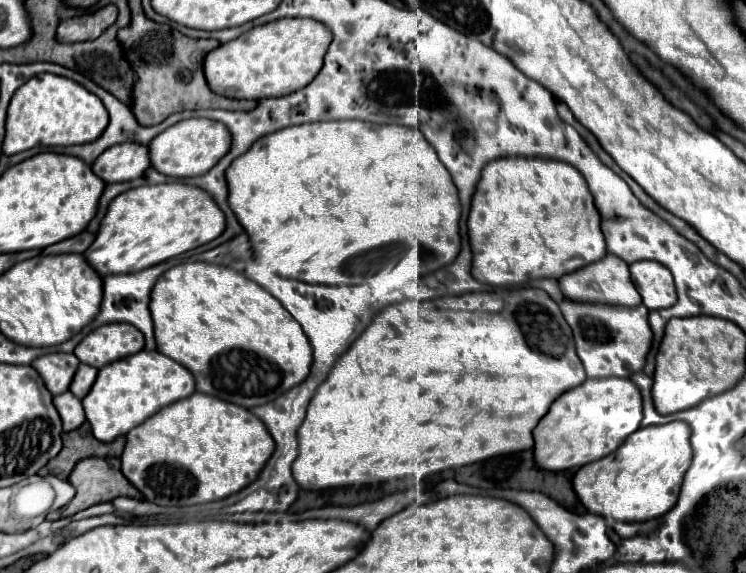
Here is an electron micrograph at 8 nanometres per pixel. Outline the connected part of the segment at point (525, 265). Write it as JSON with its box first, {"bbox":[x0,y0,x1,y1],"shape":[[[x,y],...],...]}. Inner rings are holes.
{"bbox":[467,158,607,286],"shape":[[[497,158],[489,162],[473,194],[467,226],[473,250],[471,274],[489,286],[521,286],[535,278],[559,278],[607,254],[601,216],[583,174],[567,162],[549,158]]]}

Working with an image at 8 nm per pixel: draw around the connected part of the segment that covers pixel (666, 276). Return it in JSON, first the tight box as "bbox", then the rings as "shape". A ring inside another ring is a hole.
{"bbox":[631,260,677,310],"shape":[[[641,260],[631,264],[631,278],[637,286],[643,304],[649,310],[669,308],[677,302],[675,284],[669,268],[655,260]]]}

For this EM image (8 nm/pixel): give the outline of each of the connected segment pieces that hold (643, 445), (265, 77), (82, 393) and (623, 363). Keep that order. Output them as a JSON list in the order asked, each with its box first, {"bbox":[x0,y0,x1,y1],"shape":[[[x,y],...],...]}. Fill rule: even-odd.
[{"bbox":[573,422,691,522],"shape":[[[685,422],[639,428],[617,452],[585,464],[573,478],[573,488],[583,506],[599,516],[619,522],[643,522],[669,512],[677,498],[683,476],[691,464],[691,428]]]},{"bbox":[205,18,331,100],"shape":[[[281,18],[243,32],[239,38],[219,44],[205,56],[209,88],[221,96],[263,100],[305,88],[321,70],[331,32],[311,18]]]},{"bbox":[69,364,97,398],"shape":[[[81,364],[79,370],[77,370],[77,374],[75,374],[75,378],[73,378],[73,382],[71,382],[71,388],[69,390],[77,398],[85,398],[87,392],[91,390],[95,378],[97,378],[97,370],[93,366],[89,366],[89,364]]]},{"bbox":[559,300,653,378],"shape":[[[563,300],[559,308],[573,330],[577,354],[589,378],[629,378],[643,370],[653,344],[653,332],[647,320],[649,310],[643,304],[637,308],[605,308],[603,304],[577,304],[575,300]]]}]

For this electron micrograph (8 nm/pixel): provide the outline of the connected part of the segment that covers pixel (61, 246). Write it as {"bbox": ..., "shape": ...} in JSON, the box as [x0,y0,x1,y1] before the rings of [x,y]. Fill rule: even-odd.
{"bbox":[43,232,95,254],"shape":[[[81,232],[81,234],[73,236],[73,238],[67,238],[67,240],[61,240],[61,242],[53,244],[53,246],[47,246],[43,250],[43,254],[65,254],[65,252],[79,252],[79,254],[83,254],[85,248],[89,248],[89,244],[93,244],[93,240],[95,240],[95,234]]]}

